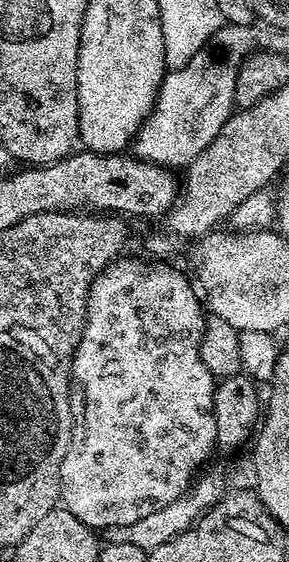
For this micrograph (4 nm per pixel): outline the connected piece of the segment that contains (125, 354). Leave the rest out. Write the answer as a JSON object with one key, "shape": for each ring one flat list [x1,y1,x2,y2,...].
{"shape":[[126,259,115,260,101,274,94,277,94,284,90,287,90,300,86,303,86,325,80,342,76,346,73,356,70,357,70,409,74,425,68,454,64,454,64,462,60,466,60,486,58,487,60,504,72,514,76,514,76,518,80,518,80,522,84,522,89,528,95,530,128,526,183,496,191,487,192,481,199,471,198,463,209,458,210,451,215,451,218,442,216,414,214,413,216,378,210,373,208,366,204,366,204,362,200,362,200,350,198,349,204,334,207,313,204,311,203,301,192,283,191,277,189,280,180,269,173,268,170,264,162,264,166,262]]}

